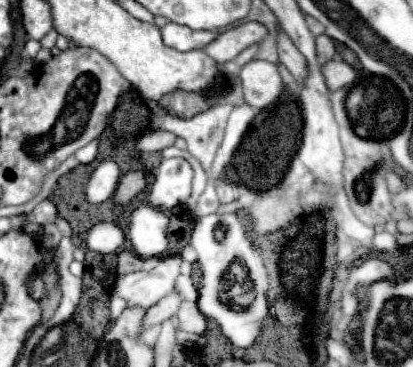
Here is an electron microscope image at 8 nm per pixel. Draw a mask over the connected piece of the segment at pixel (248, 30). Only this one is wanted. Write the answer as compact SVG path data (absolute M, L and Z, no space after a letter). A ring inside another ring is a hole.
M250 21L250 23L244 23L240 27L220 33L220 37L216 41L212 41L208 47L204 47L204 51L216 63L226 63L226 61L234 59L246 47L262 41L266 35L268 35L268 29L262 23Z

